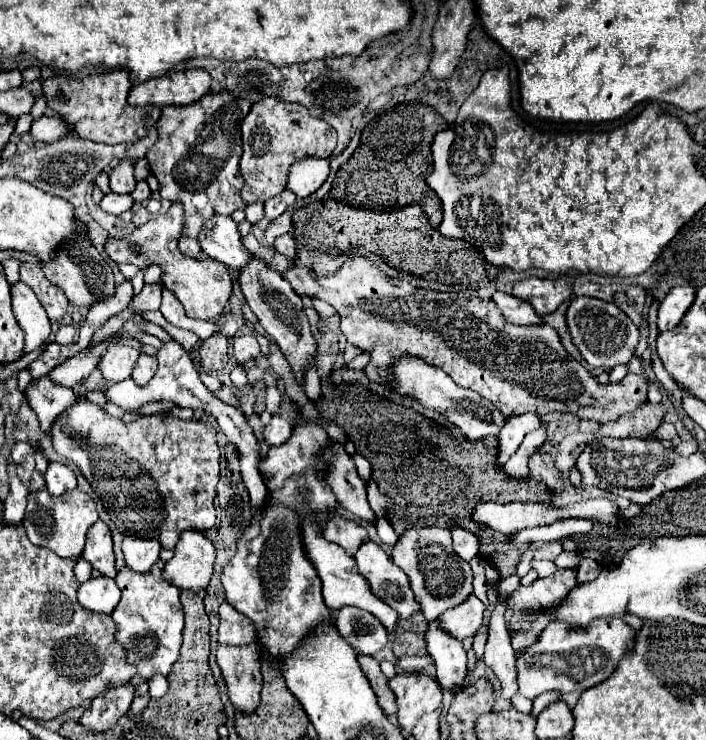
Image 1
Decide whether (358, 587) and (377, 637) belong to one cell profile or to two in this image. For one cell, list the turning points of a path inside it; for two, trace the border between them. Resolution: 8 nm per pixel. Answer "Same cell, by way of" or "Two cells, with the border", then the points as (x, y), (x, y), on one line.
Two cells, with the border (334, 615), (343, 606), (356, 606), (375, 616), (390, 635)

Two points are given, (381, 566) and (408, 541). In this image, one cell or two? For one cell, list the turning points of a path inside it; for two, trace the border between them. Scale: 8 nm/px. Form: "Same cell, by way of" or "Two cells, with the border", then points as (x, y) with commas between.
Two cells, with the border (390, 555), (391, 560), (409, 577), (411, 590), (413, 590), (415, 598), (418, 599), (419, 604), (422, 606), (422, 613)

